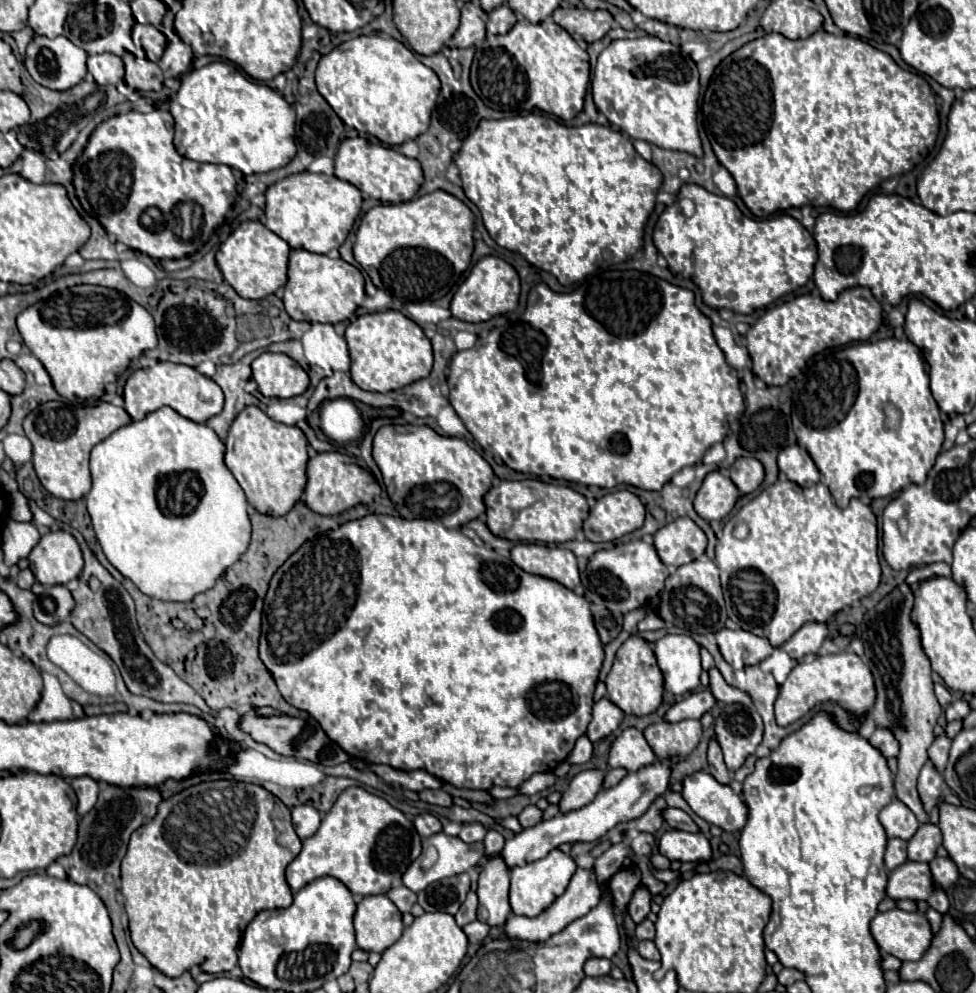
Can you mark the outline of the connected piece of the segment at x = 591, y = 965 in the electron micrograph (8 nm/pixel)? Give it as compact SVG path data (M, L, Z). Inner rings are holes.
M591 957L587 959L587 963L583 965L585 975L589 977L599 977L599 975L607 975L611 971L611 961L609 959L599 959L599 957Z

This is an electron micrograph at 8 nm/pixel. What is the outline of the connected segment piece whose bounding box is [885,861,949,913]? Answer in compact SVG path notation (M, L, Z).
M905 861L897 869L893 869L889 873L885 895L895 901L897 899L911 899L911 901L923 899L939 913L947 913L949 909L949 899L945 891L937 891L933 887L927 863Z

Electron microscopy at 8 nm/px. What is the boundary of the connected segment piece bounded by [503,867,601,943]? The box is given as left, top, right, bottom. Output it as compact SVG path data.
M579 867L577 873L575 873L573 879L571 879L567 891L565 891L559 899L555 899L555 903L553 903L549 909L545 909L541 915L537 915L537 917L533 917L533 919L531 919L531 917L517 917L517 915L513 915L513 917L507 919L507 923L505 923L503 937L505 937L505 939L531 941L531 943L545 943L551 935L563 931L571 921L575 921L575 919L583 917L585 913L589 913L589 911L599 903L599 899L601 899L601 891L599 891L599 883L597 883L597 879L595 879L595 875L593 875L593 869L581 869L581 867Z

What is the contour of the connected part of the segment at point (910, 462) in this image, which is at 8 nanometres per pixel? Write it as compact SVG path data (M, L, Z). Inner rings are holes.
M895 337L873 343L855 343L841 349L827 349L811 357L803 369L803 381L797 381L793 393L791 421L798 444L807 449L815 461L839 507L847 507L849 499L853 497L889 497L909 483L923 485L927 471L935 463L943 443L939 407L929 389L929 373L925 369L921 351L911 341L899 341ZM883 403L893 403L901 409L903 419L897 429L885 427Z

